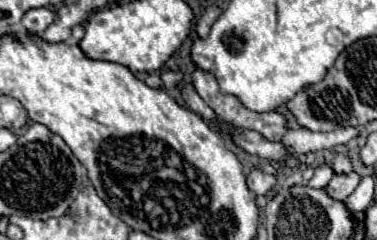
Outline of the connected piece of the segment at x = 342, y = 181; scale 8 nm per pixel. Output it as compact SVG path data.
M350 173L350 175L334 175L328 185L324 187L324 191L332 197L332 199L338 199L338 201L346 201L346 197L358 187L360 183L360 175L356 173Z

